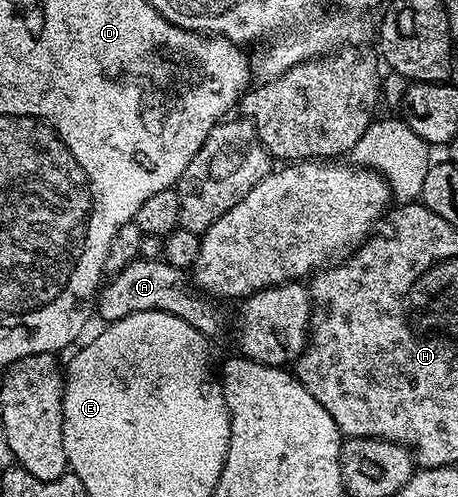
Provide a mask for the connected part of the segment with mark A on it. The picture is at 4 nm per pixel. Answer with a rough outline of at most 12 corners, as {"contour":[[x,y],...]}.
{"contour":[[139,259],[99,288],[106,323],[171,313],[207,339],[222,313],[183,270]]}

